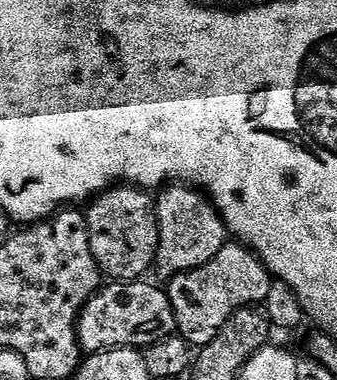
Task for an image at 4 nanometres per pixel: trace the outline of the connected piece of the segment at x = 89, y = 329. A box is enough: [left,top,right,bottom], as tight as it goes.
[78,279,178,354]

